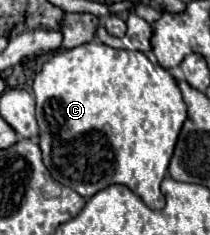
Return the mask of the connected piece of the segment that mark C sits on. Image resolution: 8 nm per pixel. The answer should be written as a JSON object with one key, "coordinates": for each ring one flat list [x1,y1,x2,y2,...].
{"coordinates":[[87,42,55,52,37,72,33,92,37,100,43,164,59,184,73,188,83,198,91,198,101,188,123,184,149,208,165,208,165,196,161,194,159,184,167,176,177,136,187,120,187,106,169,70,151,62,143,52,115,50,101,42]]}

